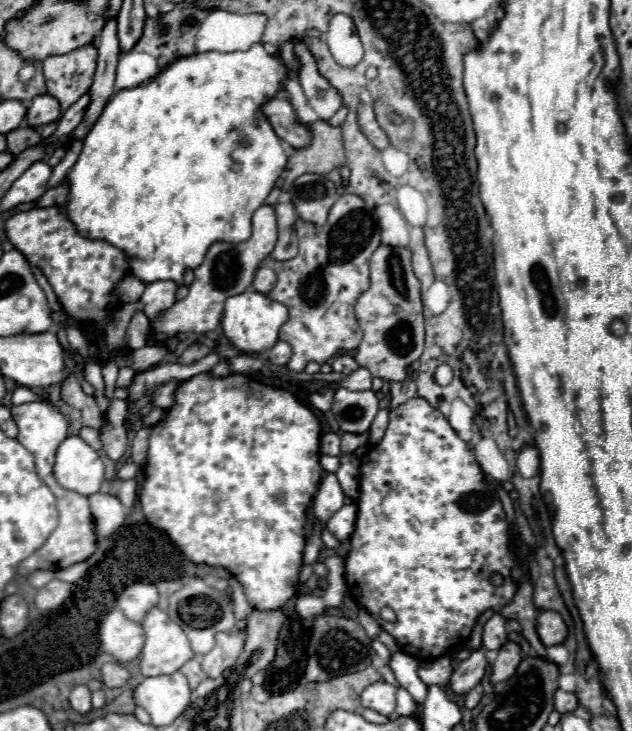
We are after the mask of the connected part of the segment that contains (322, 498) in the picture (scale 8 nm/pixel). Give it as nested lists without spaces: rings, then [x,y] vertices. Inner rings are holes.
[[[326,473],[316,495],[314,495],[314,517],[322,521],[322,529],[326,529],[330,517],[344,505],[344,491],[334,473]]]

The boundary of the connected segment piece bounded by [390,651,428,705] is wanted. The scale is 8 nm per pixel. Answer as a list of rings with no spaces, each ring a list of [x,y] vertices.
[[[396,651],[390,659],[390,667],[392,667],[400,687],[404,687],[414,697],[414,701],[420,705],[428,695],[428,685],[416,673],[418,659],[406,651]]]

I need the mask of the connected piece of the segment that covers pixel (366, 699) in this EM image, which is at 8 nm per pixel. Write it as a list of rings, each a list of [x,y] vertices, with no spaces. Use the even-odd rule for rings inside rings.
[[[378,681],[368,685],[362,695],[362,707],[368,707],[380,715],[392,715],[396,709],[396,687],[386,683],[386,681]]]

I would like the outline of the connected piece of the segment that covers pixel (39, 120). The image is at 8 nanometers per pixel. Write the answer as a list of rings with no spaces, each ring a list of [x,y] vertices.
[[[38,95],[28,103],[26,123],[30,127],[40,127],[46,123],[54,123],[60,119],[60,103],[52,99],[52,95]]]

